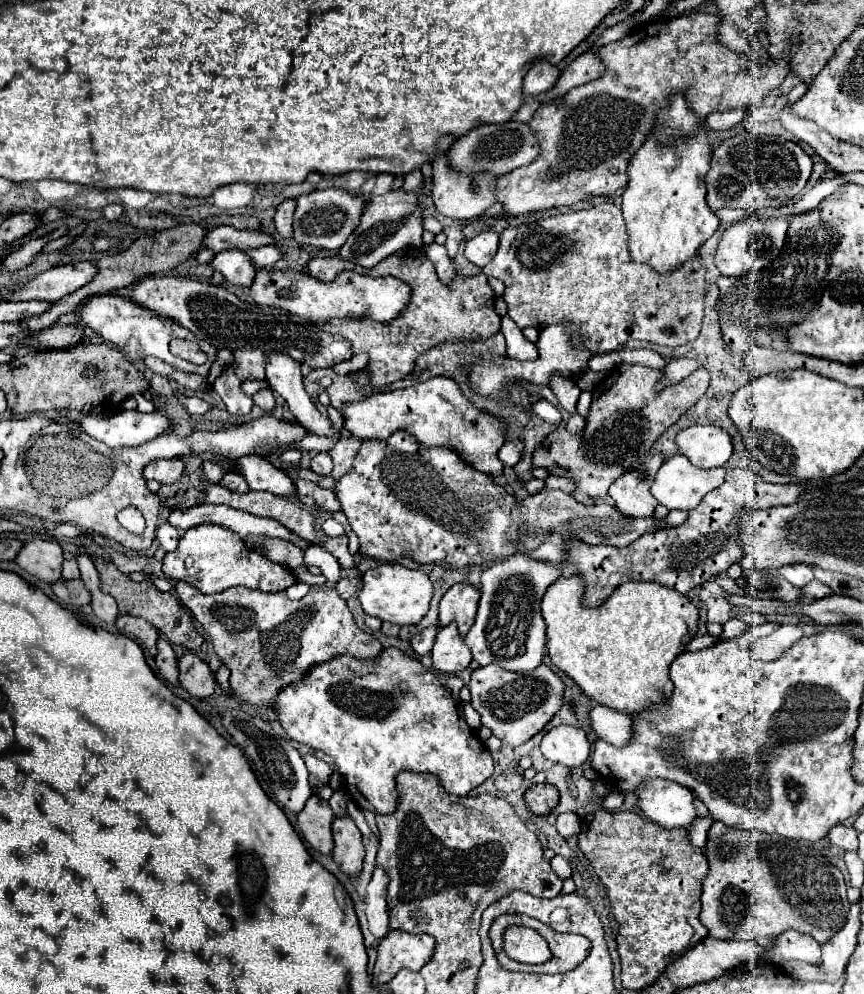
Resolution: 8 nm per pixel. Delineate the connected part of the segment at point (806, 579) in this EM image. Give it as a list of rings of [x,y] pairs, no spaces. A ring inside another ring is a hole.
[[[793,564],[793,566],[781,566],[779,568],[779,574],[791,582],[793,586],[797,588],[803,588],[805,584],[809,584],[813,580],[813,574],[811,574],[811,568],[807,564]]]

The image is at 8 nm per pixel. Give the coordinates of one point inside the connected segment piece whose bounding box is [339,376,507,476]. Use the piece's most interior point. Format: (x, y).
(435, 413)

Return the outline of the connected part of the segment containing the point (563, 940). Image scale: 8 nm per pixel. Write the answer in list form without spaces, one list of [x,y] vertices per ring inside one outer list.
[[[509,914],[509,916],[515,918],[519,922],[519,926],[537,930],[547,940],[551,954],[553,954],[551,960],[545,964],[521,964],[515,960],[507,960],[507,970],[511,970],[511,972],[539,972],[539,974],[569,972],[569,970],[577,968],[577,962],[585,960],[591,950],[591,942],[585,936],[559,934],[559,932],[551,930],[547,924],[533,920],[529,916],[521,916],[521,914]]]

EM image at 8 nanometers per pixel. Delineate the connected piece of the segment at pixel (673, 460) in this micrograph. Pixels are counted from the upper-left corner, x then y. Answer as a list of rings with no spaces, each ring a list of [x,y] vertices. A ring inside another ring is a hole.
[[[675,454],[659,468],[651,492],[669,510],[693,510],[707,492],[723,484],[723,476],[725,468],[703,470],[693,466],[683,454]]]

